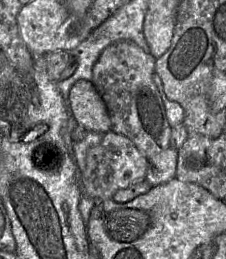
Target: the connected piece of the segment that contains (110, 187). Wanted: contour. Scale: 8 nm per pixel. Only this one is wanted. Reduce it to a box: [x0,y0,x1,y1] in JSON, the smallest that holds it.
[81,130,148,200]

